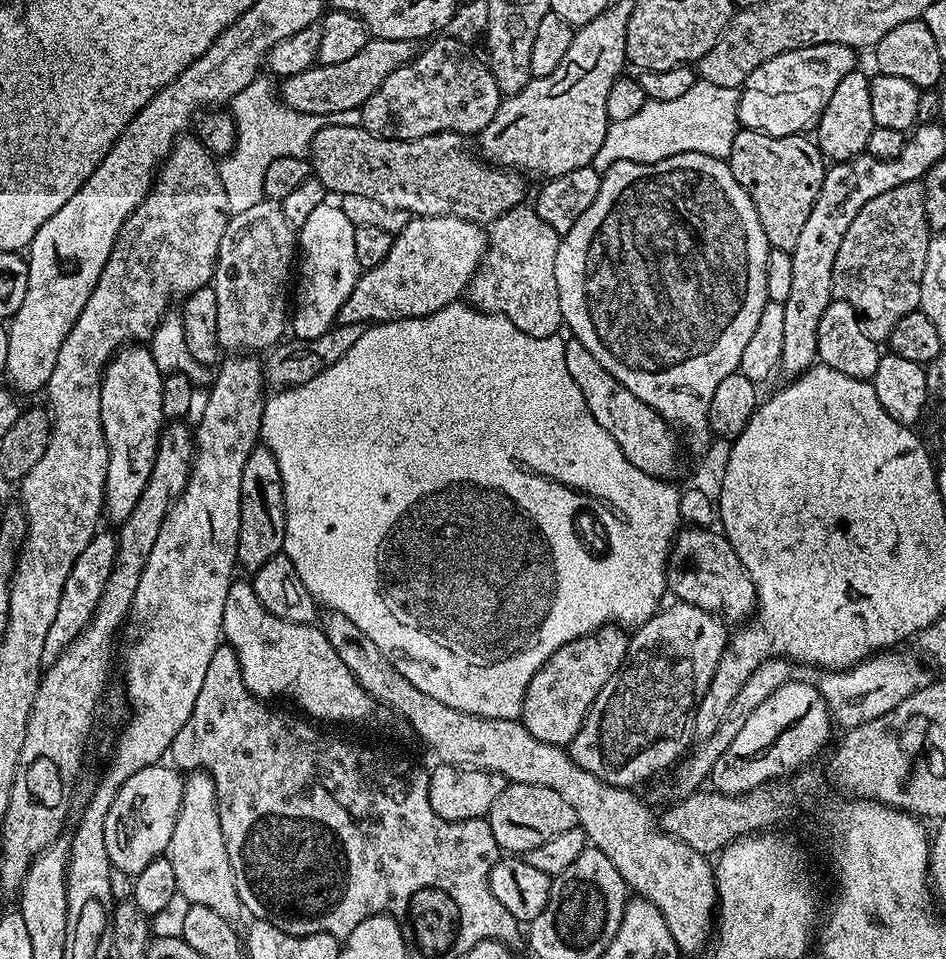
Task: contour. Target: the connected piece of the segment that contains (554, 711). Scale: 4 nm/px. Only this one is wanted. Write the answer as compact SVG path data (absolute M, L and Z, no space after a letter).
M611 623L554 650L552 657L537 670L534 678L530 678L530 686L526 686L520 723L534 734L534 738L538 738L538 742L561 746L571 744L578 730L582 730L582 722L602 686L606 686L622 666L629 639L629 633L623 627Z

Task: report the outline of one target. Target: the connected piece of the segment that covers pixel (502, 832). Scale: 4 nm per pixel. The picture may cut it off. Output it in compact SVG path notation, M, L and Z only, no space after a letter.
M511 782L505 783L502 794L498 794L494 806L490 806L486 819L494 834L494 842L508 854L529 852L534 850L534 846L542 846L546 838L554 838L554 834L562 834L562 830L577 827L574 809L563 800L558 790L550 790L550 786Z

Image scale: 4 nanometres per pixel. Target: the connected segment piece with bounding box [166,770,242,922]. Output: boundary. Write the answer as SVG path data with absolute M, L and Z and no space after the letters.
M203 770L187 773L183 782L182 802L166 853L167 859L171 860L174 866L176 891L181 897L185 896L188 904L206 906L216 914L222 914L222 918L239 921L242 909L238 886L234 870L230 866L230 854L226 854L226 842L222 838L214 782Z

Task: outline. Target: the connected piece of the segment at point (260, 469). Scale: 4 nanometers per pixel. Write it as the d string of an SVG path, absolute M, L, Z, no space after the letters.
M257 446L246 458L246 466L242 470L242 494L240 495L240 533L236 547L236 559L239 567L249 568L249 573L256 573L270 558L281 555L284 547L284 531L288 527L288 510L286 507L286 490L282 486L282 478L278 470L278 462L270 449Z

